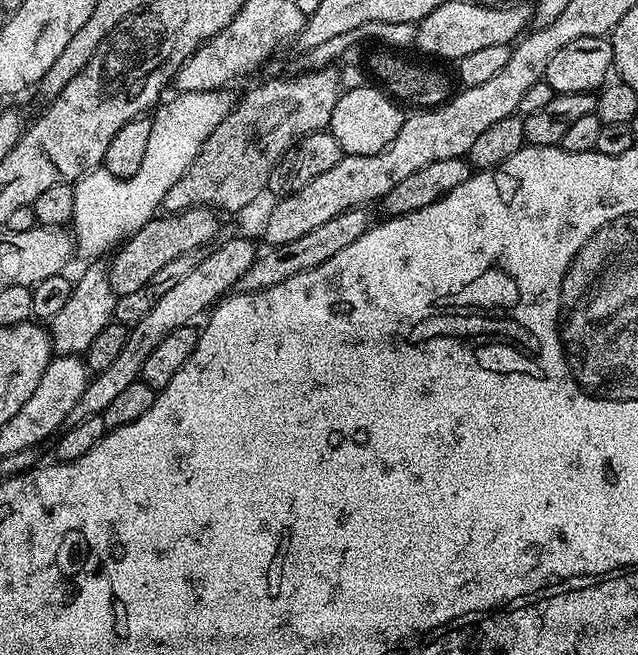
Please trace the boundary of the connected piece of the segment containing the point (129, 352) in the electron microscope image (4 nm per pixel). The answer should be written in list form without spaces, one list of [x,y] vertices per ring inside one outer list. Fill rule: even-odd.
[[[236,236],[233,240],[222,240],[219,241],[220,248],[213,247],[207,253],[209,256],[205,260],[198,261],[189,272],[182,273],[137,318],[136,325],[128,328],[126,346],[122,346],[122,351],[118,354],[118,358],[114,358],[111,366],[106,366],[106,370],[102,370],[89,379],[82,398],[78,398],[74,410],[70,410],[68,424],[77,424],[91,416],[103,416],[106,406],[110,406],[110,402],[114,402],[116,395],[120,391],[126,390],[126,386],[130,386],[140,379],[140,371],[142,366],[146,366],[146,358],[150,358],[150,353],[160,345],[162,338],[166,338],[166,334],[174,334],[174,330],[189,327],[195,316],[202,315],[201,317],[203,317],[213,305],[239,285],[246,270],[250,270],[250,266],[255,262],[258,248],[255,248],[244,236]]]

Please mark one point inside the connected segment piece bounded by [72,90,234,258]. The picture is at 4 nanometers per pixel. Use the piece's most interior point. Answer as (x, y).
(122, 206)

